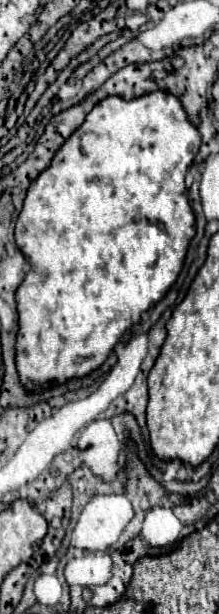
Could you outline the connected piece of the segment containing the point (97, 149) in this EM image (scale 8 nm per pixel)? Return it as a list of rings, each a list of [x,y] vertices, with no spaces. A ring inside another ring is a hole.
[[[150,92],[134,100],[124,100],[118,96],[108,96],[102,102],[98,102],[92,112],[86,116],[84,124],[64,142],[64,146],[56,152],[50,168],[46,168],[36,184],[28,188],[24,208],[16,220],[16,244],[22,250],[22,254],[30,262],[30,272],[22,280],[22,284],[16,290],[16,308],[18,308],[18,334],[16,334],[16,368],[20,382],[28,392],[42,392],[50,382],[64,384],[72,378],[82,378],[94,372],[104,364],[108,354],[114,350],[118,340],[132,328],[132,324],[140,322],[140,316],[156,302],[164,298],[164,294],[170,290],[170,286],[176,282],[176,276],[182,268],[188,242],[192,240],[196,226],[194,226],[194,214],[188,204],[184,176],[198,154],[200,148],[200,134],[196,126],[188,120],[188,114],[184,112],[180,100],[172,96],[170,92]]]

